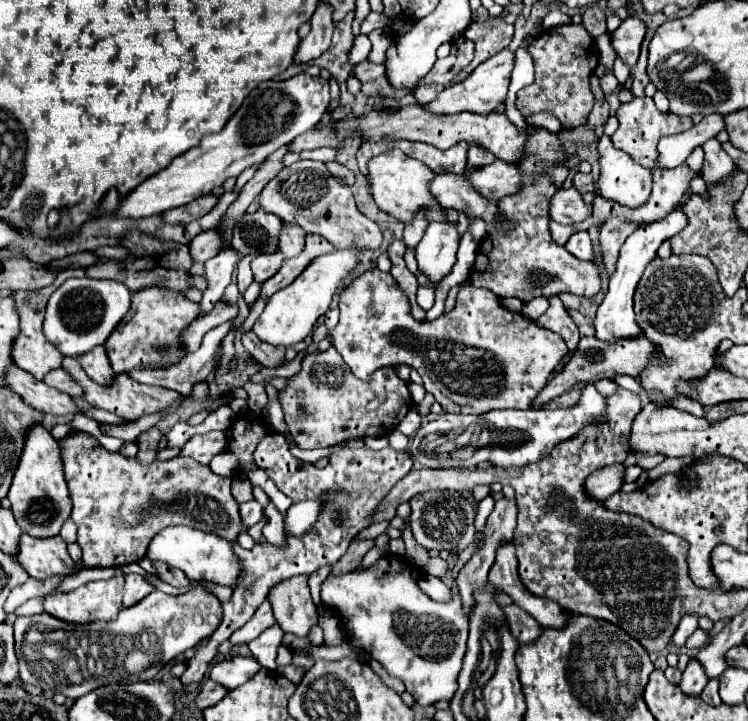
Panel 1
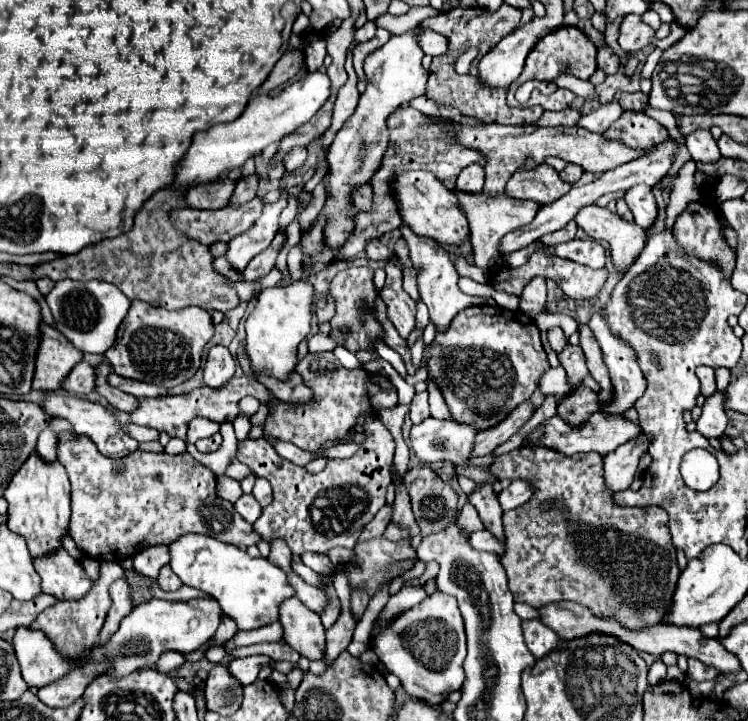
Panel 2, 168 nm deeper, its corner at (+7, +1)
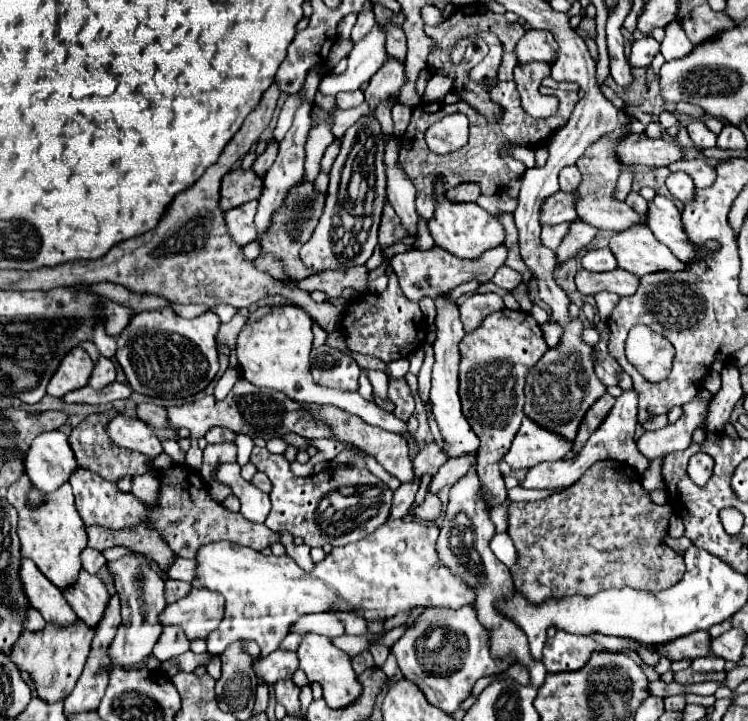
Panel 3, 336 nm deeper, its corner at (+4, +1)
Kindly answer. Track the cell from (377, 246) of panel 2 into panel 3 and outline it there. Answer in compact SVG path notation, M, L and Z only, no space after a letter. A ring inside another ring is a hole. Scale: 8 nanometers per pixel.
M437 245L433 249L421 251L421 249L411 249L405 253L397 253L391 257L391 267L399 277L399 285L403 289L403 293L411 299L411 301L419 301L421 297L429 295L435 299L435 295L443 293L443 291L451 291L457 285L469 281L469 279L479 279L479 283L491 281L491 277L495 275L495 271L505 265L507 259L507 245L497 245L493 249L487 249L483 255L479 255L477 259L459 259L451 253L447 253L445 249L439 249Z

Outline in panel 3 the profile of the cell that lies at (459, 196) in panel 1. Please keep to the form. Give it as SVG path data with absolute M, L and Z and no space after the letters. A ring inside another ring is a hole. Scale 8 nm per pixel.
M557 191L555 195L547 197L541 205L541 213L539 213L539 221L541 225L557 225L563 221L575 221L575 205L571 205L573 201L573 193L563 193Z

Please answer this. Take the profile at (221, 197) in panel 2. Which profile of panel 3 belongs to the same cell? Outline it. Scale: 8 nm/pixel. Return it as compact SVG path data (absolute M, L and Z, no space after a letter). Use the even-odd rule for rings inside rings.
M233 169L221 181L221 199L219 207L223 211L243 205L245 201L257 199L261 193L263 181L255 177L251 169Z

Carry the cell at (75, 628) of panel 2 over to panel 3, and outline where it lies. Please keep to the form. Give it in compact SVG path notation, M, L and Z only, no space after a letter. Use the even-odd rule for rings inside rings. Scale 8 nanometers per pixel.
M77 619L69 627L61 627L57 623L47 623L45 629L41 629L41 631L33 631L33 633L23 631L19 635L17 643L13 645L13 651L9 657L11 657L11 661L15 661L15 665L19 665L21 671L27 671L33 677L33 681L37 683L39 697L43 697L47 701L61 701L75 687L75 683L85 667L95 633L97 633L97 629L89 627L81 619Z

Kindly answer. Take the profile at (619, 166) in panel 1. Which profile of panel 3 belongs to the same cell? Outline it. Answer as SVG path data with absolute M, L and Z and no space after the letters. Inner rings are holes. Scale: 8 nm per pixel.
M655 195L653 201L649 201L647 209L647 227L653 231L653 235L671 249L671 253L683 261L691 263L697 257L697 249L691 245L689 237L683 233L681 225L681 213L673 205L671 199L663 195Z

